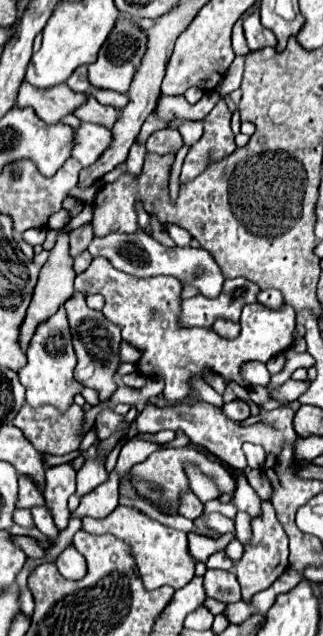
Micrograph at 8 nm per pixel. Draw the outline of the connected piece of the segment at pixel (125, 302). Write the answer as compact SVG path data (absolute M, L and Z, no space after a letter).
M94 257L92 265L86 271L82 271L76 277L76 283L74 283L74 291L82 293L82 295L100 293L104 297L104 309L102 309L104 317L110 319L112 323L120 325L122 327L122 339L142 351L142 359L138 361L138 369L144 375L156 375L156 373L164 375L165 388L162 394L170 405L184 403L188 399L188 395L192 393L190 381L194 377L204 377L206 369L212 371L212 373L218 373L226 383L234 381L234 383L238 383L238 385L248 389L248 383L240 375L242 365L246 365L250 361L266 363L268 359L276 357L280 351L290 349L290 345L294 343L294 327L296 327L294 319L296 319L296 313L294 313L294 307L288 305L288 303L284 303L280 309L268 309L268 307L264 307L260 303L244 305L242 315L240 315L242 331L240 331L240 335L236 339L222 339L218 333L214 333L214 329L204 329L204 327L182 329L182 327L178 327L180 289L182 289L182 285L180 285L180 281L176 277L148 277L148 279L132 277L132 275L126 275L126 273L120 273L118 269L114 269L112 263L108 259L104 259L104 257Z

